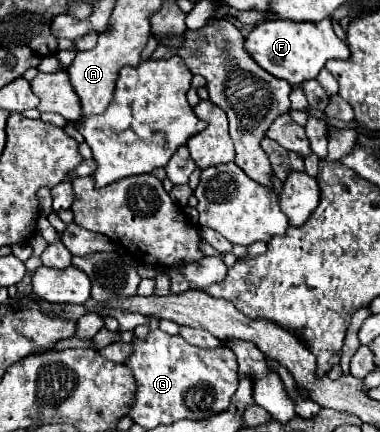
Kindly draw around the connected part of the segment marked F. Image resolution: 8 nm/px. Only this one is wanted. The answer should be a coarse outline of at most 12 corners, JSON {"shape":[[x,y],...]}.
{"shape":[[264,20],[246,52],[298,86],[350,50],[320,22]]}

